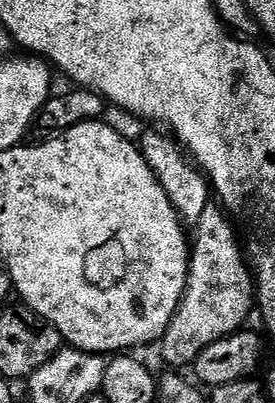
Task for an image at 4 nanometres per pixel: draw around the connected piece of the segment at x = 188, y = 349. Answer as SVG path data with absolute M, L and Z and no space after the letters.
M210 202L206 206L198 226L194 229L194 239L190 244L190 259L188 261L188 285L179 310L174 314L170 326L166 330L164 339L159 341L160 356L176 370L195 365L196 359L216 340L231 336L245 327L248 315L254 312L254 273L246 259L242 240L236 237L237 225L230 219L219 203Z

